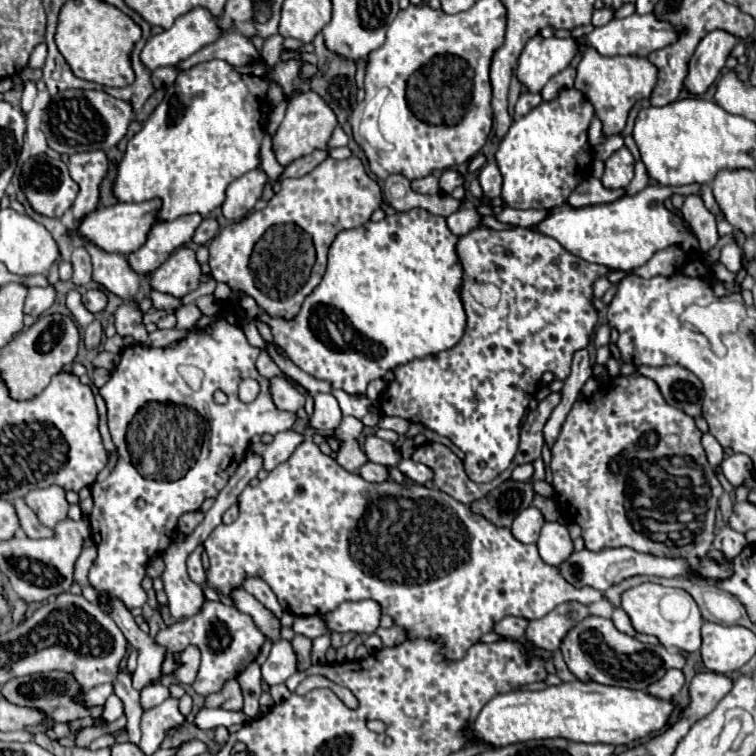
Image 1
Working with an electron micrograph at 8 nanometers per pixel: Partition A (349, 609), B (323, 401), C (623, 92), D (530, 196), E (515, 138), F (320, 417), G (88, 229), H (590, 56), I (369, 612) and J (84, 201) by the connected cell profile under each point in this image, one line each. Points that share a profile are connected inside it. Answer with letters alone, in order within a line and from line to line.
A I
B F
C H
D E
G
J

